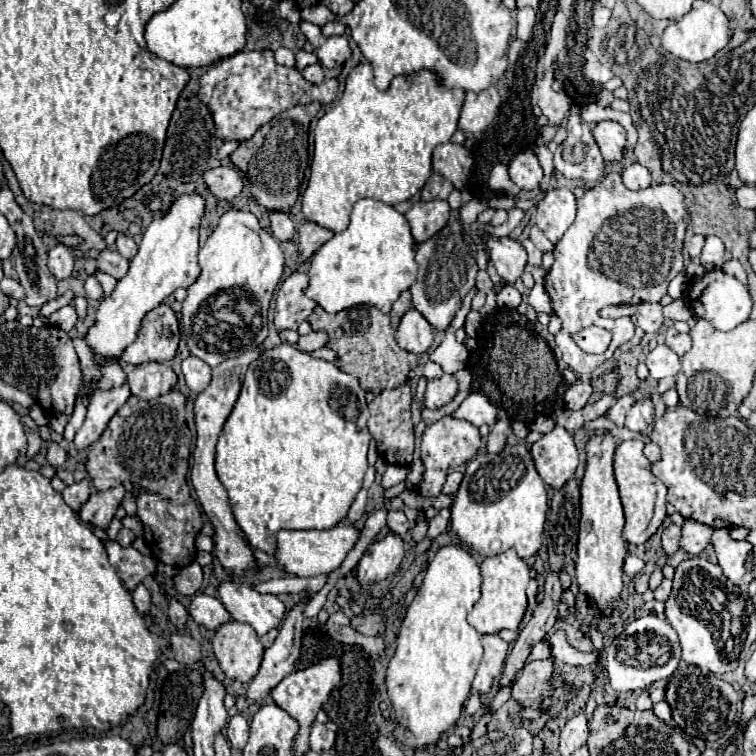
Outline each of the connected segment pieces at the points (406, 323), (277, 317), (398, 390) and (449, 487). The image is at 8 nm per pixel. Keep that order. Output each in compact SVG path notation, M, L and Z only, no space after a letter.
M408 310L396 330L396 342L406 352L424 354L434 344L432 326L418 310Z
M294 272L288 276L276 296L276 312L274 312L274 326L276 330L296 330L308 314L316 308L316 302L304 298L304 286L308 286L306 272Z
M404 382L392 390L382 390L372 402L370 402L370 420L368 428L372 438L376 440L378 454L388 462L396 466L410 466L412 454L414 454L414 426L412 426L412 390L410 384Z
M450 472L450 474L448 474L448 478L446 478L446 484L444 484L442 492L454 498L456 492L458 492L458 486L460 486L461 482L462 474L460 474L460 472Z

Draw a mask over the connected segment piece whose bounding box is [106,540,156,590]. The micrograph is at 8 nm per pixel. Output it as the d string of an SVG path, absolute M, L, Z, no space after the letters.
M106 540L106 550L110 556L110 564L116 568L128 590L134 590L136 584L156 572L156 558L152 554L142 554L132 546L122 548L114 540Z

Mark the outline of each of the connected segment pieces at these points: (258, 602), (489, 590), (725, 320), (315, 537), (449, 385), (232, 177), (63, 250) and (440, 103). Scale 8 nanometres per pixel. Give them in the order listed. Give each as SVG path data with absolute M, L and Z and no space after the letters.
M224 582L218 588L220 600L230 612L232 620L250 624L258 636L264 636L272 628L280 628L286 608L272 594L258 594L246 582Z
M506 550L498 556L484 558L484 562L480 564L480 570L484 576L482 596L474 604L474 610L468 614L470 626L480 634L500 632L502 628L518 630L520 620L526 612L526 586L530 582L528 564L522 558L518 558L518 554L514 550Z
M722 270L706 272L700 280L692 282L690 292L688 292L688 302L692 304L692 310L696 316L708 318L722 332L728 332L736 328L738 324L742 324L744 320L748 320L750 310L752 310L752 298L750 298L748 288L742 282L738 282L734 276L724 274Z
M334 526L332 530L280 530L278 538L278 554L276 560L284 566L284 570L292 576L312 578L320 574L330 574L338 570L346 558L346 554L360 540L362 528L358 526Z
M442 374L440 378L428 382L426 396L424 396L424 406L426 408L440 408L440 406L452 402L456 392L458 392L456 378L452 374Z
M214 168L214 170L208 170L204 174L204 180L210 188L210 192L220 198L220 200L232 200L236 198L242 188L244 188L244 182L242 182L242 174L236 170L236 168Z
M56 244L48 252L48 270L56 280L66 280L72 276L74 258L72 258L72 252L64 244Z
M364 62L356 66L346 78L346 88L338 104L332 110L328 110L316 124L310 180L308 188L302 194L304 218L332 232L340 232L348 228L352 206L362 198L382 200L390 206L404 200L412 200L422 190L426 180L432 176L432 150L438 144L450 142L452 134L458 130L462 104L464 92L444 88L428 70L418 72L410 80L406 80L404 76L396 76L392 90L380 92L374 86L370 64Z

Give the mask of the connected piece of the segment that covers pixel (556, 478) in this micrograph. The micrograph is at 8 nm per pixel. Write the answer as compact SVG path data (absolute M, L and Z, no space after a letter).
M554 426L552 432L532 444L530 454L536 462L538 474L552 490L560 490L576 474L578 452L572 436L562 426Z

